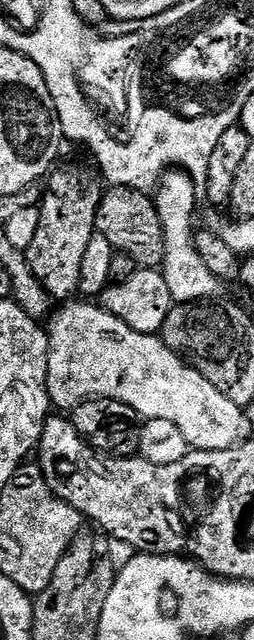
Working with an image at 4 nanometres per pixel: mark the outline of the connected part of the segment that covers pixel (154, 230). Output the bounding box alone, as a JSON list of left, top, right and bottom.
[95,186,165,268]

